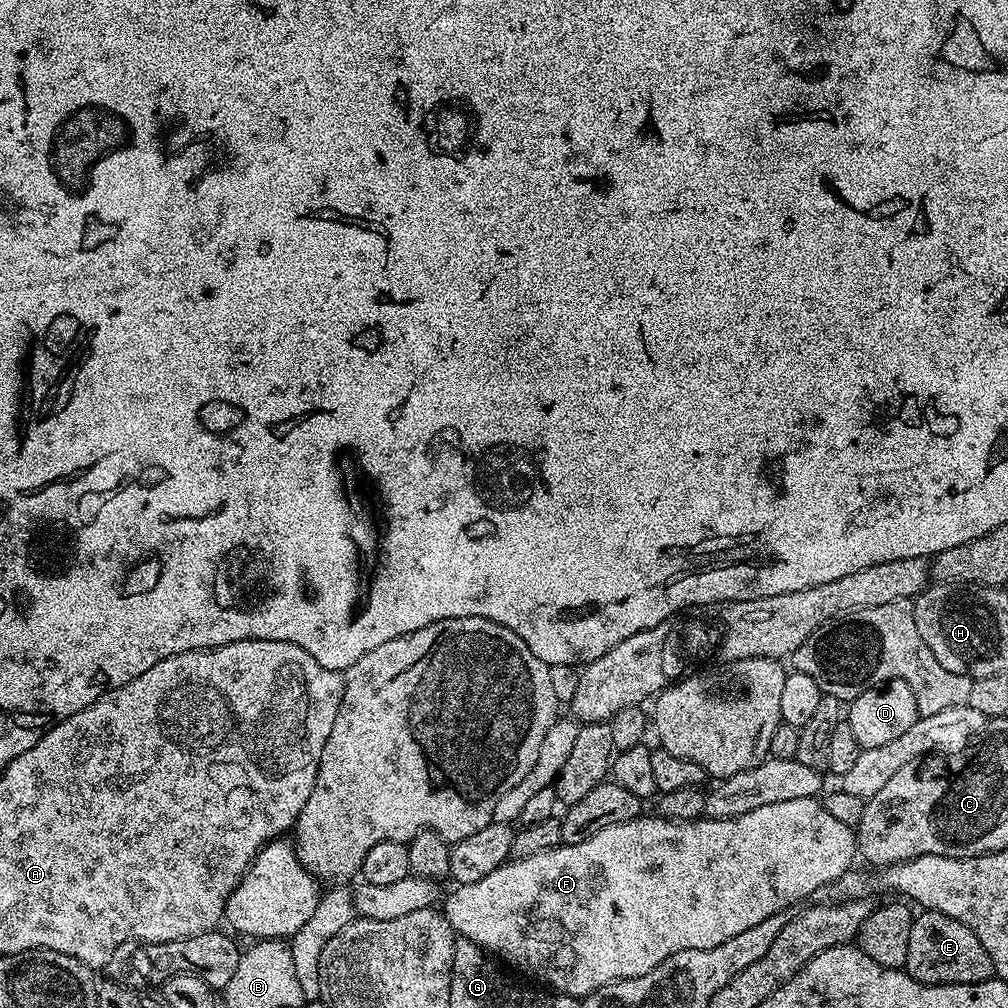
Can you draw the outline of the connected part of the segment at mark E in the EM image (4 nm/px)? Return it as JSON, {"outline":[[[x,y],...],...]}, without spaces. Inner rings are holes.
{"outline":[[[927,910],[921,911],[910,926],[910,946],[904,968],[909,976],[923,984],[977,984],[996,976],[986,946],[978,942],[978,934],[974,934],[970,926],[958,922],[958,918]]]}

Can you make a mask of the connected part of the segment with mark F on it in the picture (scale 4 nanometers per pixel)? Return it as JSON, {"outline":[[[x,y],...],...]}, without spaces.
{"outline":[[[817,797],[810,798],[790,798],[790,802],[774,802],[771,806],[761,806],[758,810],[750,810],[750,814],[742,814],[734,818],[726,818],[725,820],[709,820],[701,818],[699,820],[663,820],[662,817],[655,814],[641,814],[637,820],[630,822],[622,822],[618,826],[606,826],[606,830],[598,830],[598,834],[594,834],[594,838],[586,838],[586,842],[578,842],[577,844],[566,844],[561,842],[554,848],[546,849],[542,853],[530,855],[530,857],[522,857],[520,859],[509,859],[508,863],[498,866],[498,870],[494,870],[490,874],[486,874],[486,878],[482,878],[479,882],[470,882],[469,884],[461,884],[452,892],[442,904],[444,917],[450,922],[452,931],[459,934],[463,939],[474,942],[479,948],[491,954],[493,957],[499,958],[505,965],[513,964],[516,968],[528,967],[534,975],[540,980],[545,980],[549,989],[557,992],[565,992],[567,996],[575,996],[583,998],[589,996],[596,988],[601,988],[607,984],[612,984],[616,980],[625,980],[626,978],[638,978],[642,974],[650,974],[650,970],[654,970],[654,966],[658,966],[666,958],[670,958],[670,954],[678,954],[682,950],[710,950],[714,946],[722,946],[722,942],[730,942],[730,938],[735,938],[737,934],[742,934],[745,930],[750,930],[750,926],[758,926],[758,922],[762,922],[766,918],[770,918],[770,914],[778,914],[779,912],[788,912],[791,904],[796,904],[799,900],[804,900],[807,896],[812,896],[816,891],[827,889],[838,879],[843,872],[849,871],[853,867],[852,859],[857,859],[856,851],[856,834],[855,831],[846,826],[842,826],[842,822],[838,822],[838,818],[830,815],[830,810],[824,808],[823,803]]]}

